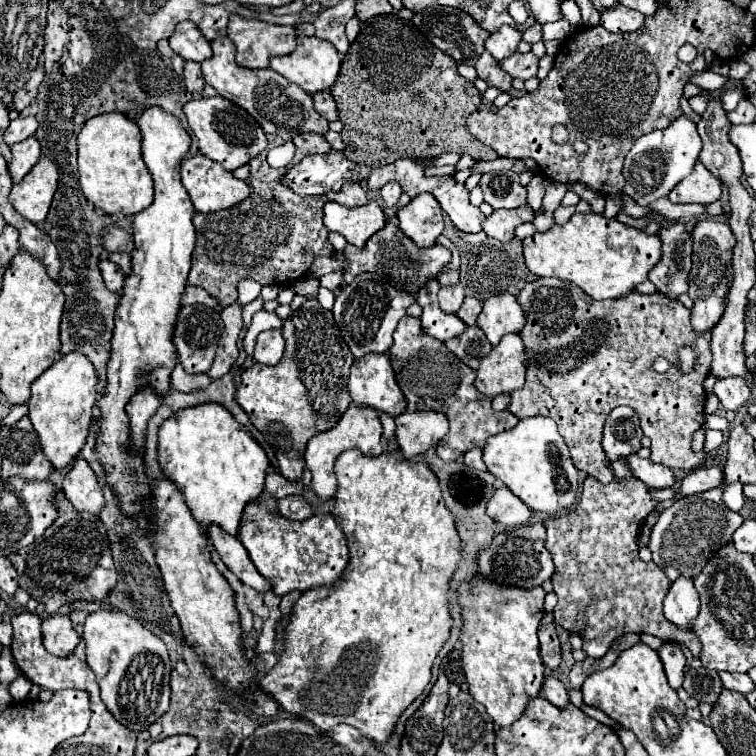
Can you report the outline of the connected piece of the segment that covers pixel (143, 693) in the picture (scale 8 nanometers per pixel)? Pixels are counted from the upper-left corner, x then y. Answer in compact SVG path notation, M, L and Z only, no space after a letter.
M96 611L88 615L84 623L84 639L86 639L86 663L96 675L106 709L114 715L118 723L138 733L138 731L148 729L154 721L158 721L168 711L170 707L170 657L168 657L168 649L164 641L160 641L158 635L154 635L138 619L130 617L124 611Z

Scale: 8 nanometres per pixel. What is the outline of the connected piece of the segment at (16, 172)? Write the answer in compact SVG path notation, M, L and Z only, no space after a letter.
M28 137L20 143L14 143L12 147L12 161L8 163L12 181L18 183L40 159L40 143L36 141L36 137Z

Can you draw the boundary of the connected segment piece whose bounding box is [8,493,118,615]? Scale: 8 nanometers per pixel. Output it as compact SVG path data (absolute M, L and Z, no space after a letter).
M58 493L54 503L58 505L58 519L38 541L8 557L18 571L20 587L26 589L32 599L44 603L50 615L76 601L102 601L118 579L106 527L100 517L76 513L64 493Z

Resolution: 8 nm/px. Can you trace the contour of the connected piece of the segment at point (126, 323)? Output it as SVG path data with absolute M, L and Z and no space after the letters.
M146 107L136 117L136 125L142 131L142 155L154 179L156 195L152 205L140 211L132 223L132 273L124 281L122 299L116 309L106 395L98 399L96 405L100 409L98 457L104 463L108 475L106 483L118 495L122 511L126 515L142 517L144 513L140 501L148 497L148 485L146 481L140 481L146 479L142 455L130 457L124 451L124 447L128 445L128 417L124 407L140 387L150 385L162 395L170 391L170 373L176 365L176 347L172 345L172 333L180 309L180 295L186 287L192 251L196 245L196 233L192 225L196 209L180 181L180 163L190 149L188 131L172 113L162 107Z

